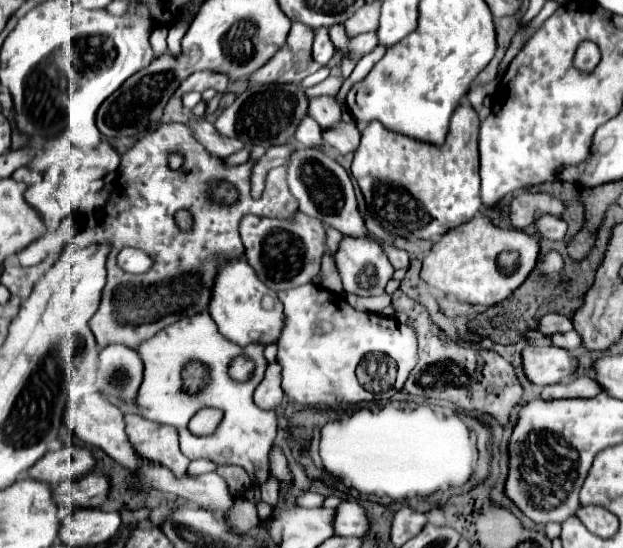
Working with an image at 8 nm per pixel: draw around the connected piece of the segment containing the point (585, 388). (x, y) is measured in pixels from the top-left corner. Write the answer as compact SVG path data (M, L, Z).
M578 376L566 384L552 384L540 392L540 398L554 400L554 398L594 398L604 388L592 376Z

